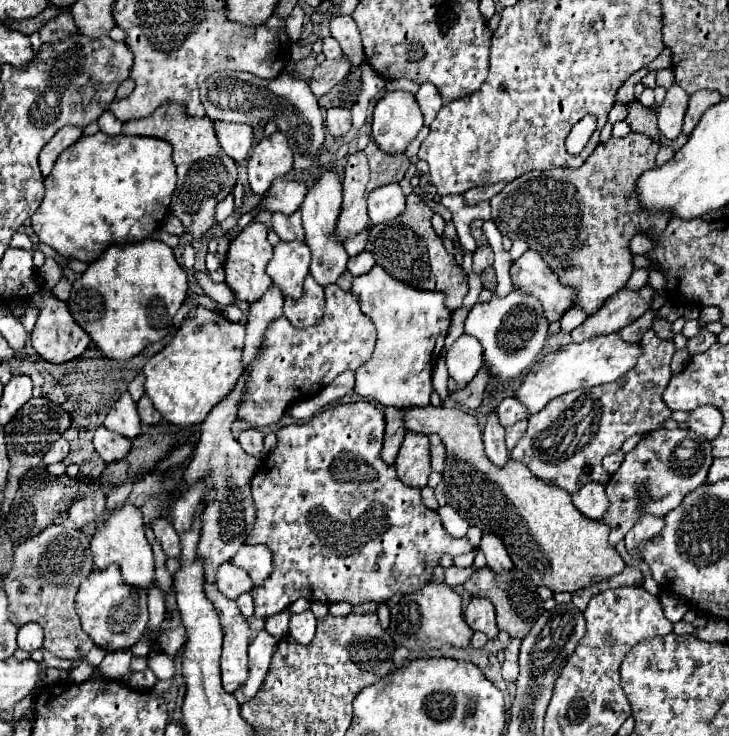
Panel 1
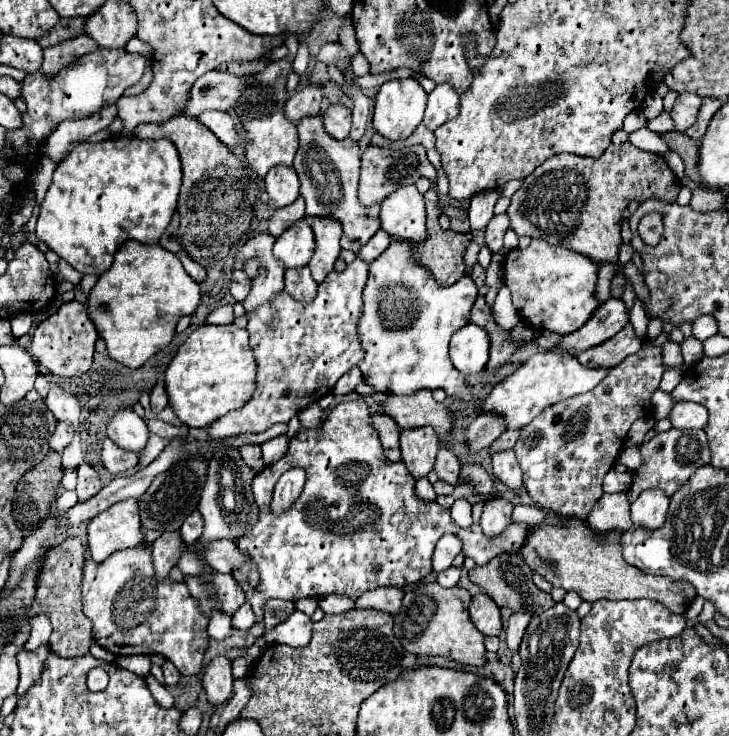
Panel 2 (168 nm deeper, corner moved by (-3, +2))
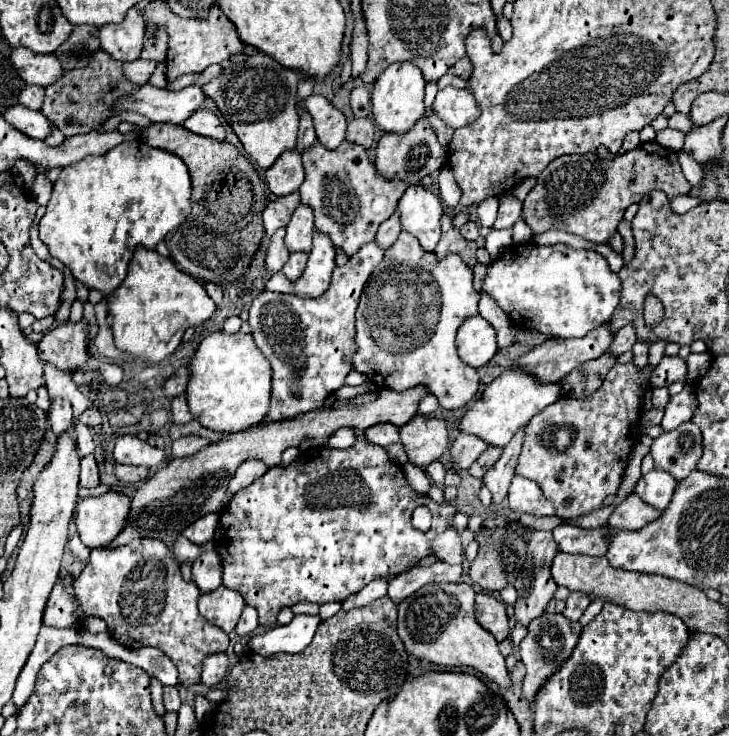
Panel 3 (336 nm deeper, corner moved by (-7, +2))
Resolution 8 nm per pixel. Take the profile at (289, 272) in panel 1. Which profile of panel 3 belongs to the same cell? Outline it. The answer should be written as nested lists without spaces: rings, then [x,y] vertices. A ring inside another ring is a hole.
[[[300,204],[294,210],[290,224],[286,226],[286,248],[288,252],[310,252],[314,234],[314,214],[308,206]]]

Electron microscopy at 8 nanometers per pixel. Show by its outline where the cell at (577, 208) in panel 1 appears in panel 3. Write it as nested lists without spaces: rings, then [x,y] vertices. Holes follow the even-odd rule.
[[[658,142],[640,144],[630,152],[616,154],[610,162],[602,162],[596,154],[560,156],[542,170],[536,186],[528,192],[522,218],[534,234],[556,228],[594,244],[608,244],[608,240],[616,234],[626,208],[640,202],[646,192],[662,190],[672,200],[688,194],[690,188],[692,186],[680,170],[676,152],[660,146]]]

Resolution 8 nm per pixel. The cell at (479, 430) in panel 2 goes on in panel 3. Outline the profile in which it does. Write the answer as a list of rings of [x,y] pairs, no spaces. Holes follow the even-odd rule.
[[[458,434],[452,448],[450,448],[450,458],[458,468],[468,468],[470,464],[476,462],[476,458],[488,448],[490,444],[486,444],[482,438],[474,436],[474,434]]]

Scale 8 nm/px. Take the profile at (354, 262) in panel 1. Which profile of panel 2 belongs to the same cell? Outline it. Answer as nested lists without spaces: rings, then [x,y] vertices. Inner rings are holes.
[[[378,230],[370,240],[368,240],[368,244],[366,246],[362,246],[362,250],[358,252],[358,256],[362,256],[366,262],[372,262],[372,260],[376,260],[388,246],[390,246],[390,234],[386,234],[386,230]]]

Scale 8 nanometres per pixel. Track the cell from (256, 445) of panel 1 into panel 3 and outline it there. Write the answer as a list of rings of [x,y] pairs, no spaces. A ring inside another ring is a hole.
[[[246,460],[246,462],[242,462],[242,464],[238,466],[238,470],[236,470],[234,478],[230,480],[228,490],[230,490],[232,494],[240,492],[242,488],[250,486],[256,478],[264,476],[264,472],[266,472],[266,470],[268,470],[268,466],[266,466],[262,460]]]

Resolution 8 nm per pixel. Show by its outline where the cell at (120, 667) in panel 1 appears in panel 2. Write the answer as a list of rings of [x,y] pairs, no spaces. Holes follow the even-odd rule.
[[[148,676],[146,684],[148,684],[148,688],[150,688],[150,692],[152,692],[154,700],[156,700],[156,704],[160,704],[162,708],[172,708],[172,706],[174,706],[174,696],[172,696],[166,688],[162,688],[162,686],[156,682],[154,676]]]

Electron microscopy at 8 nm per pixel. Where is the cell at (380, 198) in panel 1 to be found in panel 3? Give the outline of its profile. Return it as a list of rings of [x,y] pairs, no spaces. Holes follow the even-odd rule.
[[[412,184],[398,200],[398,216],[404,232],[416,236],[424,250],[432,252],[440,238],[440,216],[444,212],[442,200],[422,184]]]

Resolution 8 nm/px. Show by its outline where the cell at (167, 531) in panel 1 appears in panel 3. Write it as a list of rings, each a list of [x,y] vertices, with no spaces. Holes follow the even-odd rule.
[[[216,552],[200,554],[192,564],[192,582],[202,590],[216,590],[222,584],[220,556]]]

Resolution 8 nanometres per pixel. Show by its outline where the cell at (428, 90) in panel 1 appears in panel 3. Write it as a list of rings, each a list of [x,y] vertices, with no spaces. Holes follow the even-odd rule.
[[[446,86],[436,94],[432,112],[438,114],[450,128],[462,128],[478,118],[478,104],[468,88]]]

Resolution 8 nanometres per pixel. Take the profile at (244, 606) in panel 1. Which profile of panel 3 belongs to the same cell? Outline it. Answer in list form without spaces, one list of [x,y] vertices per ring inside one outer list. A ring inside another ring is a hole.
[[[246,606],[238,624],[236,624],[236,634],[246,636],[246,634],[254,632],[256,626],[258,626],[258,612],[254,610],[254,606]]]

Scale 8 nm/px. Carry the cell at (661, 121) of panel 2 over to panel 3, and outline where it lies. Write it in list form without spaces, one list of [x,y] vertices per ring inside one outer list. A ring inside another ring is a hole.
[[[664,128],[658,132],[656,142],[670,148],[670,150],[682,150],[684,146],[684,132],[676,130],[676,128]]]

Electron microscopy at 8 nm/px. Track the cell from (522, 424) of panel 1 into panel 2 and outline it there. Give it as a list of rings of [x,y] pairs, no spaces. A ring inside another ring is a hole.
[[[506,430],[502,432],[502,436],[498,440],[494,440],[494,446],[490,446],[490,452],[502,452],[502,450],[510,450],[518,440],[518,430]]]

